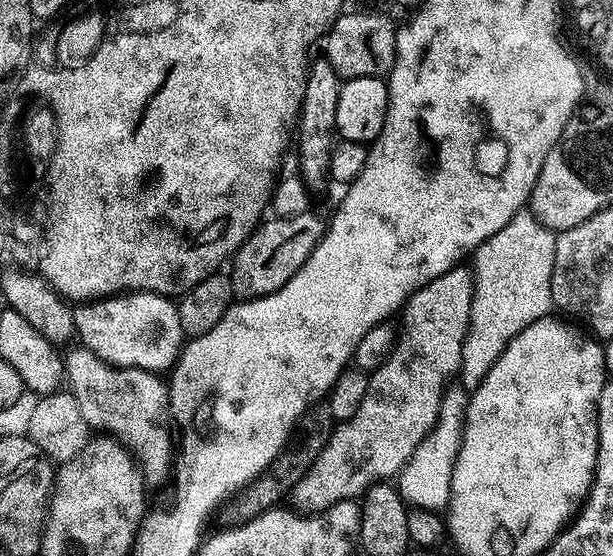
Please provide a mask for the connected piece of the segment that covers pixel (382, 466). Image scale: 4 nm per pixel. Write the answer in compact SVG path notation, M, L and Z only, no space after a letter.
M465 266L439 274L439 278L424 284L405 301L400 313L401 332L399 328L389 355L369 376L364 402L351 419L342 420L334 427L327 446L323 446L319 458L315 458L311 470L307 470L305 477L294 486L291 496L297 499L298 509L312 514L324 511L341 500L357 500L370 484L388 481L400 473L403 465L415 454L419 442L423 442L423 438L437 425L441 398L450 383L448 380L452 376L454 379L461 371L461 355L465 335L469 332L472 301L473 274Z

